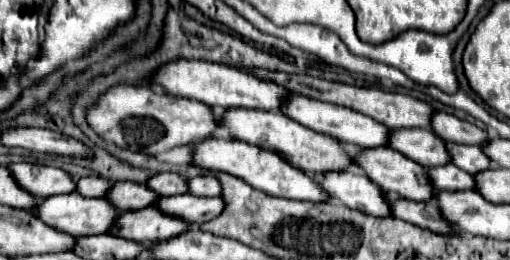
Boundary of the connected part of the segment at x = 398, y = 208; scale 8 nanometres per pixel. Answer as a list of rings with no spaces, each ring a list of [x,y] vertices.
[[[384,194],[384,200],[388,202],[392,216],[412,222],[416,226],[428,226],[428,230],[436,230],[436,234],[454,234],[454,228],[448,226],[448,222],[444,222],[444,218],[440,218],[436,206],[432,202],[414,202],[414,200],[390,200]]]

